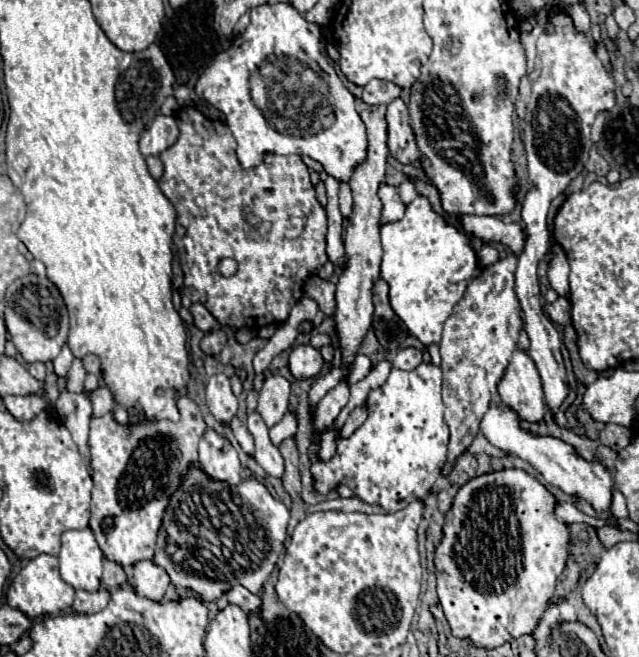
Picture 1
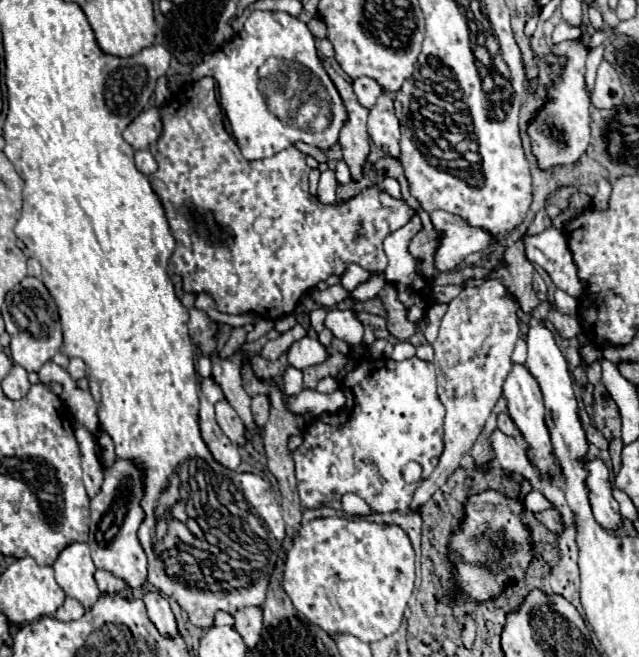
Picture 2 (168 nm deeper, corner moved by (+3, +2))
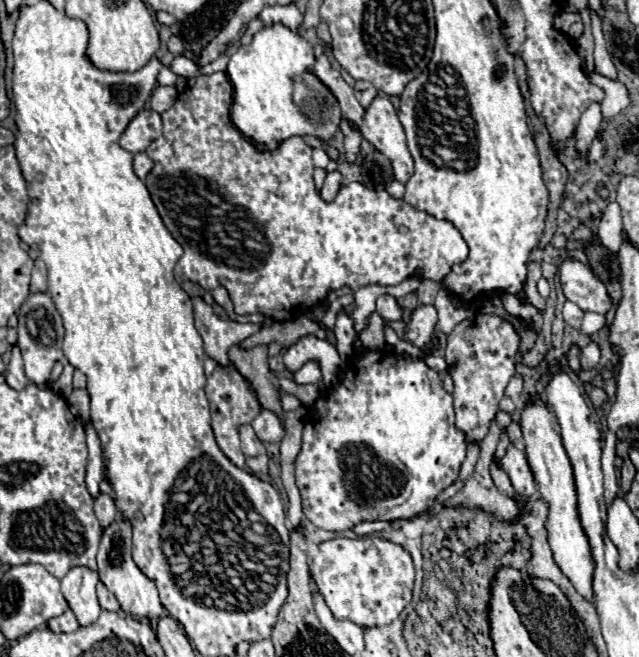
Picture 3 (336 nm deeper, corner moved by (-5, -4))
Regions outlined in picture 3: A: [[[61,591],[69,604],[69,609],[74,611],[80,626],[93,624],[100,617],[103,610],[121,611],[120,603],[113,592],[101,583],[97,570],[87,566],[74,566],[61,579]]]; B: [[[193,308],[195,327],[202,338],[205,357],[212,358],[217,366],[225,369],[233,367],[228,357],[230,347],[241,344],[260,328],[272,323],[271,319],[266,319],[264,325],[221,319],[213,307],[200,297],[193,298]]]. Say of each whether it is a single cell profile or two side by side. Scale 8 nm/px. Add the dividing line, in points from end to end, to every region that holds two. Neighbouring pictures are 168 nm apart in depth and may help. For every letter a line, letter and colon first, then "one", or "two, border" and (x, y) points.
A: two, border (100, 582), (96, 586), (96, 595), (98, 603), (103, 609)
B: one

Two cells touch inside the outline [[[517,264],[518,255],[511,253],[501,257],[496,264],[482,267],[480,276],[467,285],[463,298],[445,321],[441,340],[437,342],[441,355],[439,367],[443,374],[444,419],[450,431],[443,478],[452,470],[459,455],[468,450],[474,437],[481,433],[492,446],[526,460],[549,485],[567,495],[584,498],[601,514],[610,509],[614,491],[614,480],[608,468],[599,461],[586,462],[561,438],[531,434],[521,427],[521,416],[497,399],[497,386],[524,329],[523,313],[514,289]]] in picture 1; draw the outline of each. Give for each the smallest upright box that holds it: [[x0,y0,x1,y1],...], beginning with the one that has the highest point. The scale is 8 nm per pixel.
[[440,254,524,478],[478,399,614,514]]

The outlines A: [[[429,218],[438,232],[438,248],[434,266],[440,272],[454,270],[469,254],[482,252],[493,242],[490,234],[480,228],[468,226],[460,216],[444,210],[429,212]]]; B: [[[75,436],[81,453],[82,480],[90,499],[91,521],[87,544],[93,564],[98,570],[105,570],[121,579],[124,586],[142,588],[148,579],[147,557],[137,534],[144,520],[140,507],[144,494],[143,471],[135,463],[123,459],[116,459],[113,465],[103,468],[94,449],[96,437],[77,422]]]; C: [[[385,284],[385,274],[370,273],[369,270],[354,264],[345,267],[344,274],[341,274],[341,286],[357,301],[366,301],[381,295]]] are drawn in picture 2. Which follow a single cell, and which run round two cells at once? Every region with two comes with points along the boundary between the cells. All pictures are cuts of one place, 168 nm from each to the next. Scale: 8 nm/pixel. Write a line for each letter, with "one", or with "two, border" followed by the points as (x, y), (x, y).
A: one
B: two, border (103, 468), (103, 479), (99, 491), (90, 499)
C: two, border (371, 273), (366, 281), (363, 281), (349, 292)

